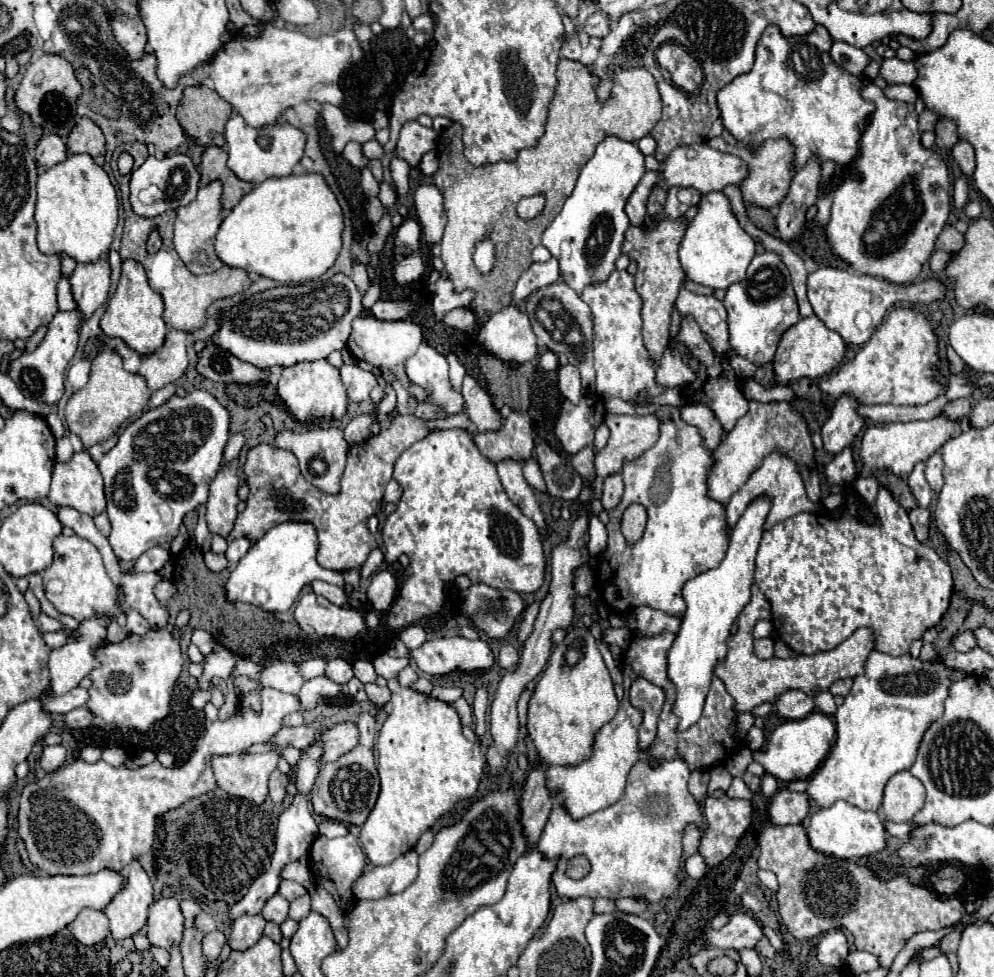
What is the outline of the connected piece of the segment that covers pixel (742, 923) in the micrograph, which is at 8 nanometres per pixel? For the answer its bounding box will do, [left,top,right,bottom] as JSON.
[702,912,762,950]

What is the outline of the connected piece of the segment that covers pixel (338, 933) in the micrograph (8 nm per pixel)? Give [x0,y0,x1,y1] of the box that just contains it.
[308,884,348,948]

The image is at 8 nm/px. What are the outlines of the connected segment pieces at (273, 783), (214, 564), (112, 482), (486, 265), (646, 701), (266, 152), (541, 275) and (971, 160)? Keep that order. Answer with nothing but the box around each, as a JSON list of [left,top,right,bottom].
[[270,770,288,804],[204,552,228,572],[98,392,230,574],[474,240,494,274],[630,676,666,750],[224,114,306,184],[512,258,558,304],[952,140,976,176]]

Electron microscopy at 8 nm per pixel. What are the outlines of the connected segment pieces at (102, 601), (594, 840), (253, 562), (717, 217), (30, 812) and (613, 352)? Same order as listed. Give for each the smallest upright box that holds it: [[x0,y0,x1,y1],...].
[[42,536,120,622],[538,760,704,902],[226,522,346,612],[680,192,756,290],[18,688,300,876],[582,270,664,402]]

